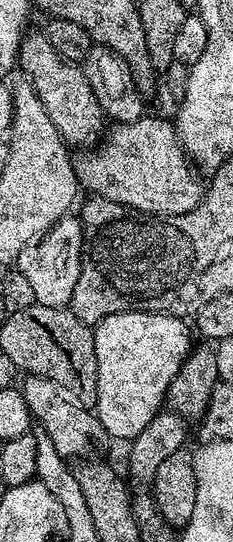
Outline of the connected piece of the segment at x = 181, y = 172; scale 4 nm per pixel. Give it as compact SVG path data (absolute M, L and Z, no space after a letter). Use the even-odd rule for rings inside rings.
M143 117L130 123L113 123L96 146L78 150L72 156L75 177L84 190L85 187L89 190L90 196L98 195L107 201L115 201L143 215L186 215L200 205L203 183L197 180L198 172L191 166L181 147L176 126L170 120L168 123L165 119L149 118Z

